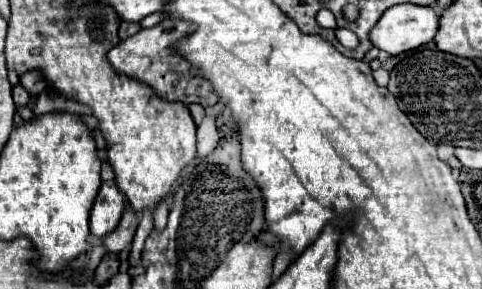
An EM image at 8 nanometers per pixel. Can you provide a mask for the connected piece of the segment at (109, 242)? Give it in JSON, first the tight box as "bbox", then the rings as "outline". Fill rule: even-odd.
{"bbox":[102,206,140,254],"outline":[[[126,206],[118,228],[102,240],[102,246],[106,248],[106,254],[120,254],[120,252],[128,250],[128,246],[132,244],[138,222],[140,222],[140,216],[134,214],[134,210],[130,206]]]}

